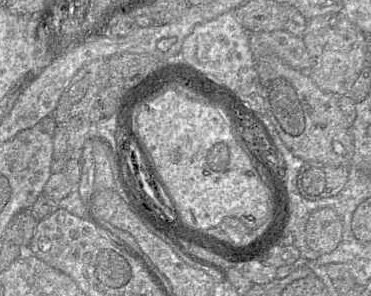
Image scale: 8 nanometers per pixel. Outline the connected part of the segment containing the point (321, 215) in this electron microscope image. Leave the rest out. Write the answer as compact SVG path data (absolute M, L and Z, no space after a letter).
M332 208L313 211L305 226L305 240L309 248L320 254L334 251L342 239L342 221Z

